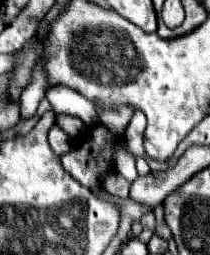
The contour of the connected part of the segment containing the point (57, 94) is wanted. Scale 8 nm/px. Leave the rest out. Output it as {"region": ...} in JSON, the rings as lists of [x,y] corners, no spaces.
{"region":[[[65,85],[51,87],[51,91],[47,91],[47,99],[55,113],[77,115],[87,127],[93,127],[95,123],[99,123],[93,103],[83,95],[79,95],[77,91],[71,91],[71,87],[65,87]]]}

